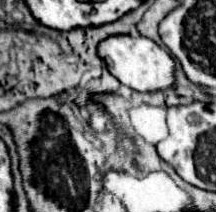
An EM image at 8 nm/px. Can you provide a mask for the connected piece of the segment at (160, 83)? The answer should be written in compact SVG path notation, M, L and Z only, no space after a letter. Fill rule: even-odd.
M141 35L109 37L99 45L99 55L107 63L107 69L111 71L111 75L117 77L125 87L131 87L133 91L153 93L153 91L165 91L175 85L175 65L177 65L175 59L147 37L141 37Z

